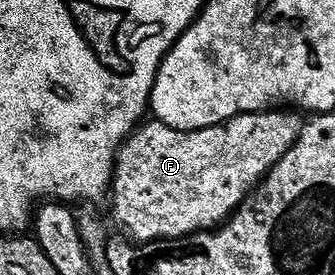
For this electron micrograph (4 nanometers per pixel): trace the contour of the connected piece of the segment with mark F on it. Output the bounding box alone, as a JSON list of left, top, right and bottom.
[109,108,301,244]

